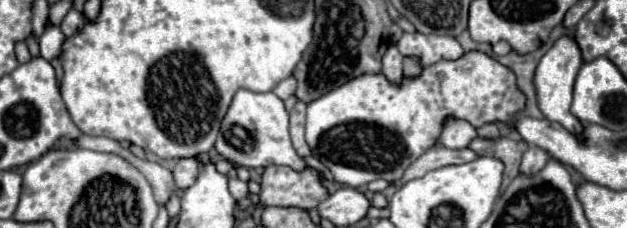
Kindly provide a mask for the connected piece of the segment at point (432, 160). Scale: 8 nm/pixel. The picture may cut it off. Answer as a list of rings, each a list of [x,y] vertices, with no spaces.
[[[431,147],[429,151],[425,151],[417,161],[413,161],[401,179],[393,181],[391,185],[401,187],[407,181],[415,179],[415,177],[423,177],[427,171],[431,169],[439,169],[441,165],[459,165],[465,161],[473,161],[473,157],[477,157],[475,151],[471,149],[447,149],[447,147]]]

